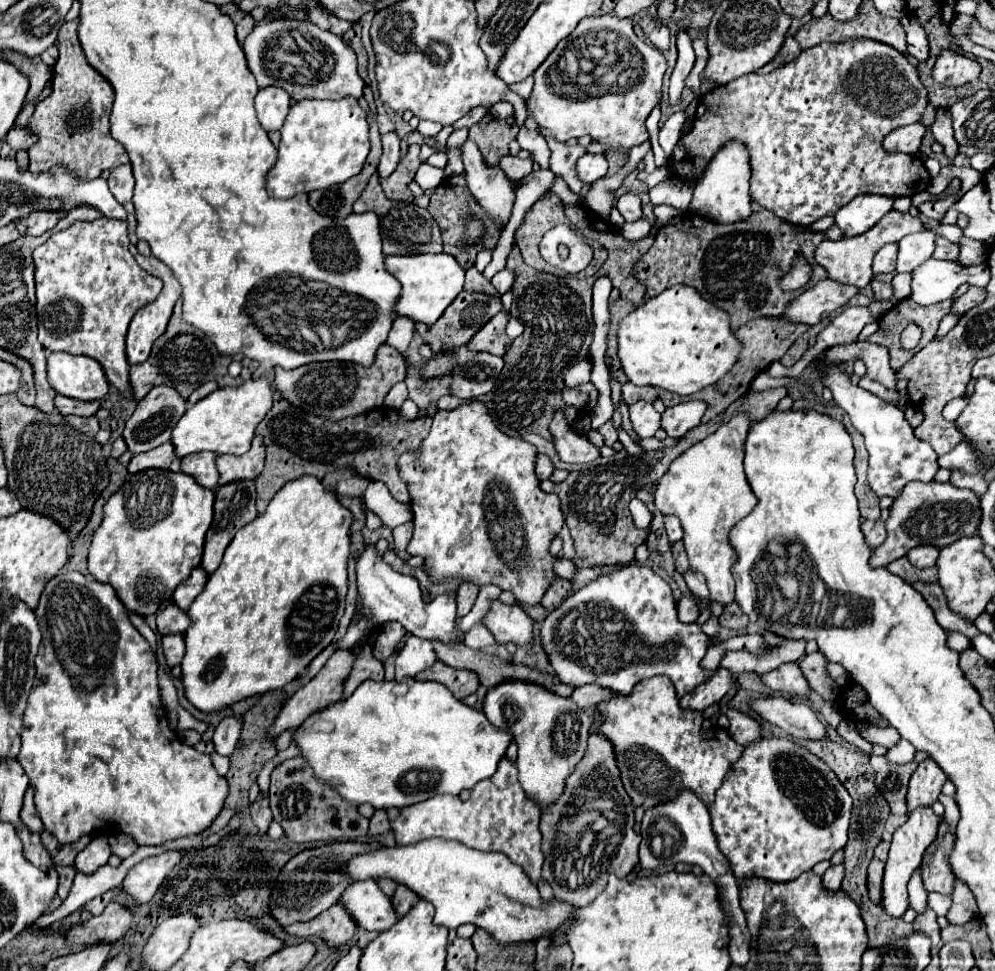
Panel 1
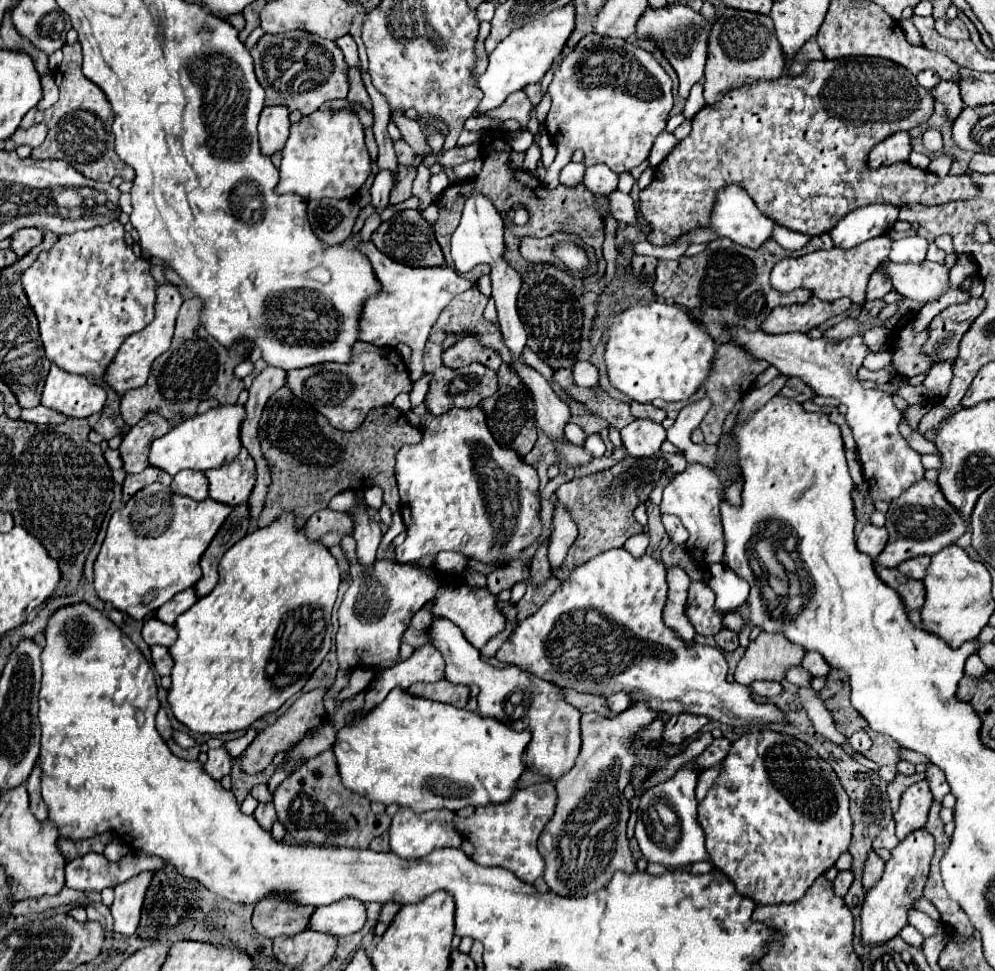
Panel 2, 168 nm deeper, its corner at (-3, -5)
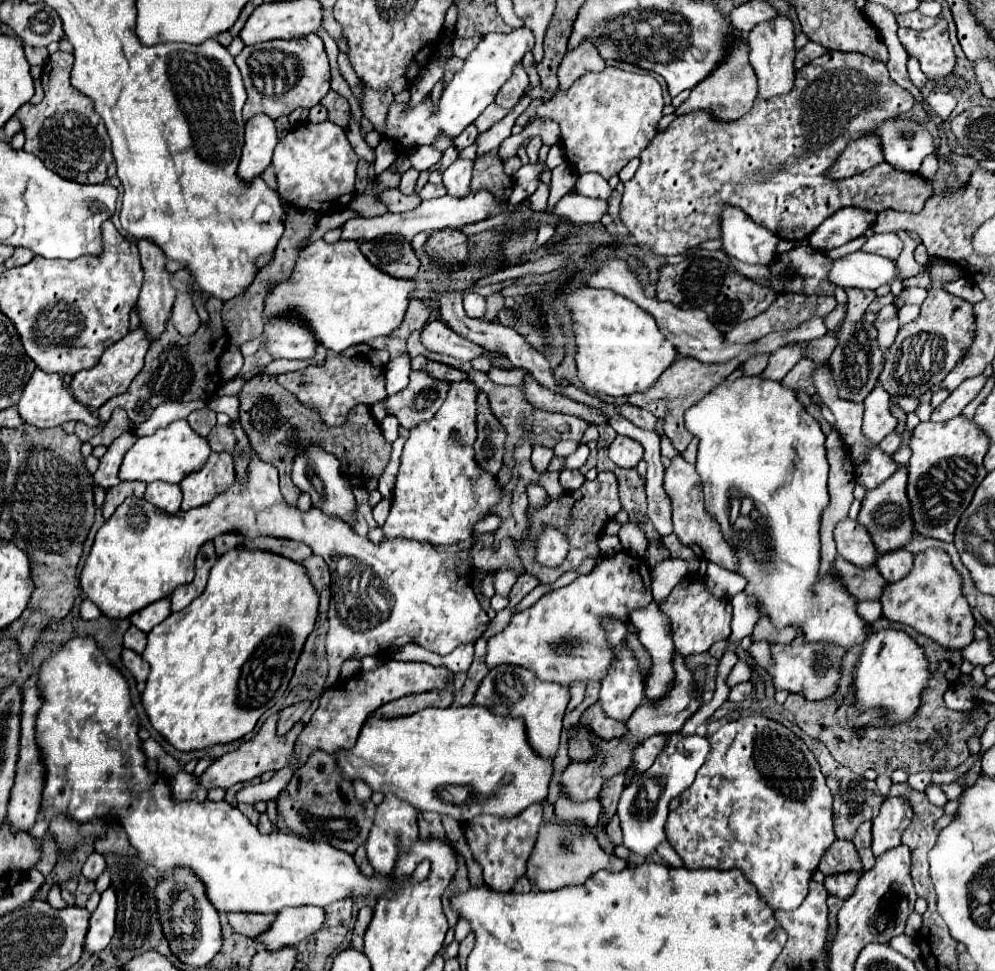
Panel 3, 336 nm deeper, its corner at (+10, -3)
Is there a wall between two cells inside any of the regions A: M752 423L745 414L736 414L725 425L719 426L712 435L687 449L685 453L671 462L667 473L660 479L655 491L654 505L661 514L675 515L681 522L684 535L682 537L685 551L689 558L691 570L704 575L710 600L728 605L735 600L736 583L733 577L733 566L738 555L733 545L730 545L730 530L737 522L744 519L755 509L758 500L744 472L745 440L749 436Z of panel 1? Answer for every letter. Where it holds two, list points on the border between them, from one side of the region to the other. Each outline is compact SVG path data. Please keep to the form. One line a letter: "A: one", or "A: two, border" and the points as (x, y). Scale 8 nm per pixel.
A: one

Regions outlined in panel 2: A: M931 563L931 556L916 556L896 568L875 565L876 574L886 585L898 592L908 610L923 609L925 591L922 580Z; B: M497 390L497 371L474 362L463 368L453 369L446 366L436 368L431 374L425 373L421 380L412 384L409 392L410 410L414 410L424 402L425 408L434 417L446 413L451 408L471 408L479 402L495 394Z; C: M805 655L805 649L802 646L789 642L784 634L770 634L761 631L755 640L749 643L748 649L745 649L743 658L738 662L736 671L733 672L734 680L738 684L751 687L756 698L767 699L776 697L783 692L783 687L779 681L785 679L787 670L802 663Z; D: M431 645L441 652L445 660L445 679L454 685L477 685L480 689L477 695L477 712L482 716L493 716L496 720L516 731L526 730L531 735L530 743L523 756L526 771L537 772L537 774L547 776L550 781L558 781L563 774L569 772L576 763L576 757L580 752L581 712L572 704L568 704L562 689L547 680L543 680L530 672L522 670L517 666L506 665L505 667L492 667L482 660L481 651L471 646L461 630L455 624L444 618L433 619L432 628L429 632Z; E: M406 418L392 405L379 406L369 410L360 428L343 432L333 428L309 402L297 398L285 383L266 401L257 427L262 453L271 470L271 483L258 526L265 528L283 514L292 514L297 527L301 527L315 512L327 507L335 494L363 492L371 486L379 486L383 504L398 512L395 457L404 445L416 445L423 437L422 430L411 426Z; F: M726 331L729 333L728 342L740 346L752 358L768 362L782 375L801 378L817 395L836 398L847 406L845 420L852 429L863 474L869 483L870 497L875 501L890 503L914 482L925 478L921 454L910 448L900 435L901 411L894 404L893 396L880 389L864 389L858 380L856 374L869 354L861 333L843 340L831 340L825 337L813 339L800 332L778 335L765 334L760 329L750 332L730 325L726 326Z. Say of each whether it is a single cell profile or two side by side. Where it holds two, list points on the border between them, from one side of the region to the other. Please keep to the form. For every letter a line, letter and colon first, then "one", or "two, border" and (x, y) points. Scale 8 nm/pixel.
A: two, border (897, 567), (905, 575), (921, 581)
B: two, border (431, 374), (423, 398), (424, 401)
C: two, border (778, 681), (755, 680), (751, 686)
D: one
E: one
F: one

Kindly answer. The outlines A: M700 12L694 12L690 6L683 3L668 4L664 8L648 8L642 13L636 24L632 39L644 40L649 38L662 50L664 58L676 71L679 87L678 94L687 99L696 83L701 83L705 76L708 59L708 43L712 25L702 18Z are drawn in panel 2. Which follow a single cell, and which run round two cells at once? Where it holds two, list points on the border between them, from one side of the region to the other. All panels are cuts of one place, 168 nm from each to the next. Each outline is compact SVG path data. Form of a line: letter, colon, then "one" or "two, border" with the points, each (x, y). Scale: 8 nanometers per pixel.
A: one

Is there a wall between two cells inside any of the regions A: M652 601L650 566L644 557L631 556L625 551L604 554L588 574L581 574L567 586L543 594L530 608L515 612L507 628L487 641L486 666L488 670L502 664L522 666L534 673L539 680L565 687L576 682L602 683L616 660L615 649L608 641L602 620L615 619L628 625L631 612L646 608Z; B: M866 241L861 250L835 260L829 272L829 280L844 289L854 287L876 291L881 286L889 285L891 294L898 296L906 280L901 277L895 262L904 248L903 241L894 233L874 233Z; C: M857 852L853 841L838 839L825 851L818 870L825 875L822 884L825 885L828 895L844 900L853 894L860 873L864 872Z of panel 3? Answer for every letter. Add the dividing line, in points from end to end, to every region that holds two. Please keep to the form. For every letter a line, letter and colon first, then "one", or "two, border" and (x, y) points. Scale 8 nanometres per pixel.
A: one
B: two, border (861, 250), (877, 253), (894, 260)
C: two, border (859, 873), (856, 871), (846, 871), (830, 873), (825, 877)

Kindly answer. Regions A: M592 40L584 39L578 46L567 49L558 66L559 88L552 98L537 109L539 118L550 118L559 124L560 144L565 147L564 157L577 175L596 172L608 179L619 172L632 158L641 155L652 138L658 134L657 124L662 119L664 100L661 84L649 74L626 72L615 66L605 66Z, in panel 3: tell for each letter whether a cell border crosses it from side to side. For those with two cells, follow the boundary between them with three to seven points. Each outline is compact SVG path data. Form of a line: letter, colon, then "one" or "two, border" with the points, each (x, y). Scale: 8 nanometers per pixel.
A: two, border (606, 66), (597, 71), (584, 71), (566, 88), (563, 90), (559, 88)

